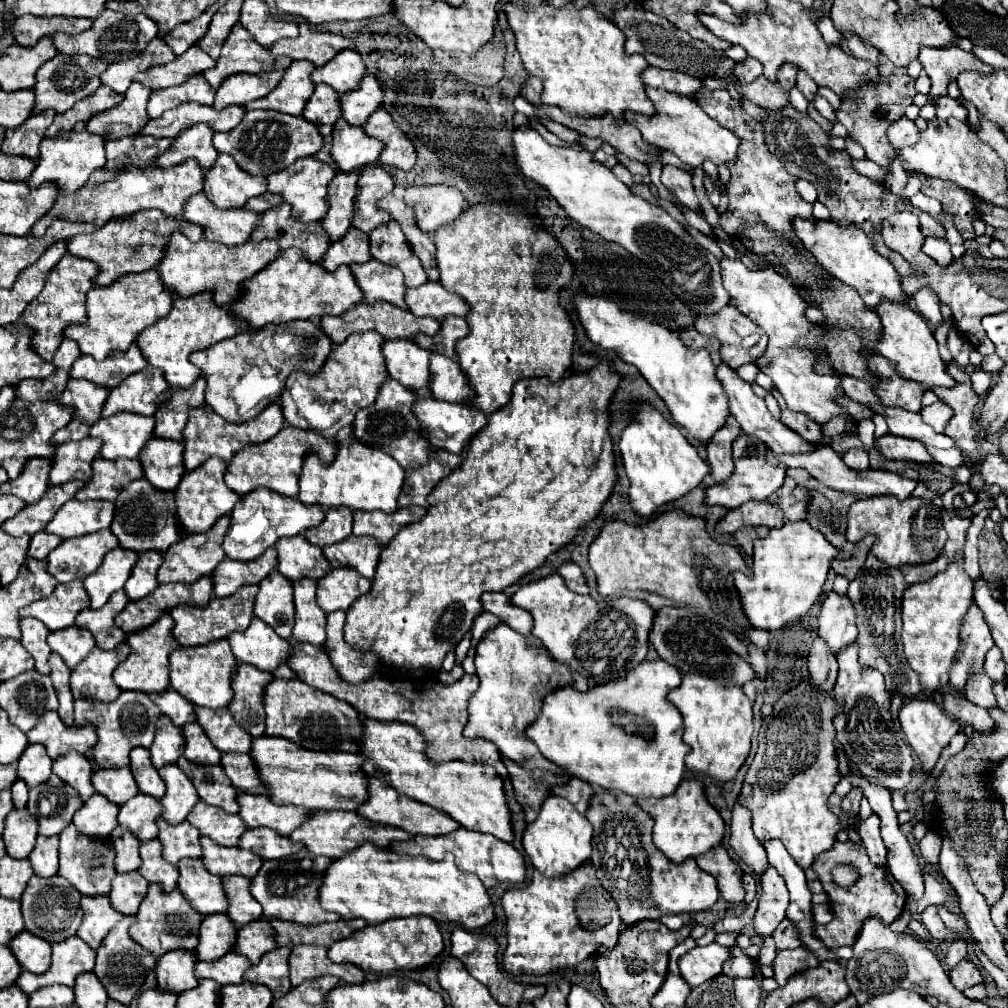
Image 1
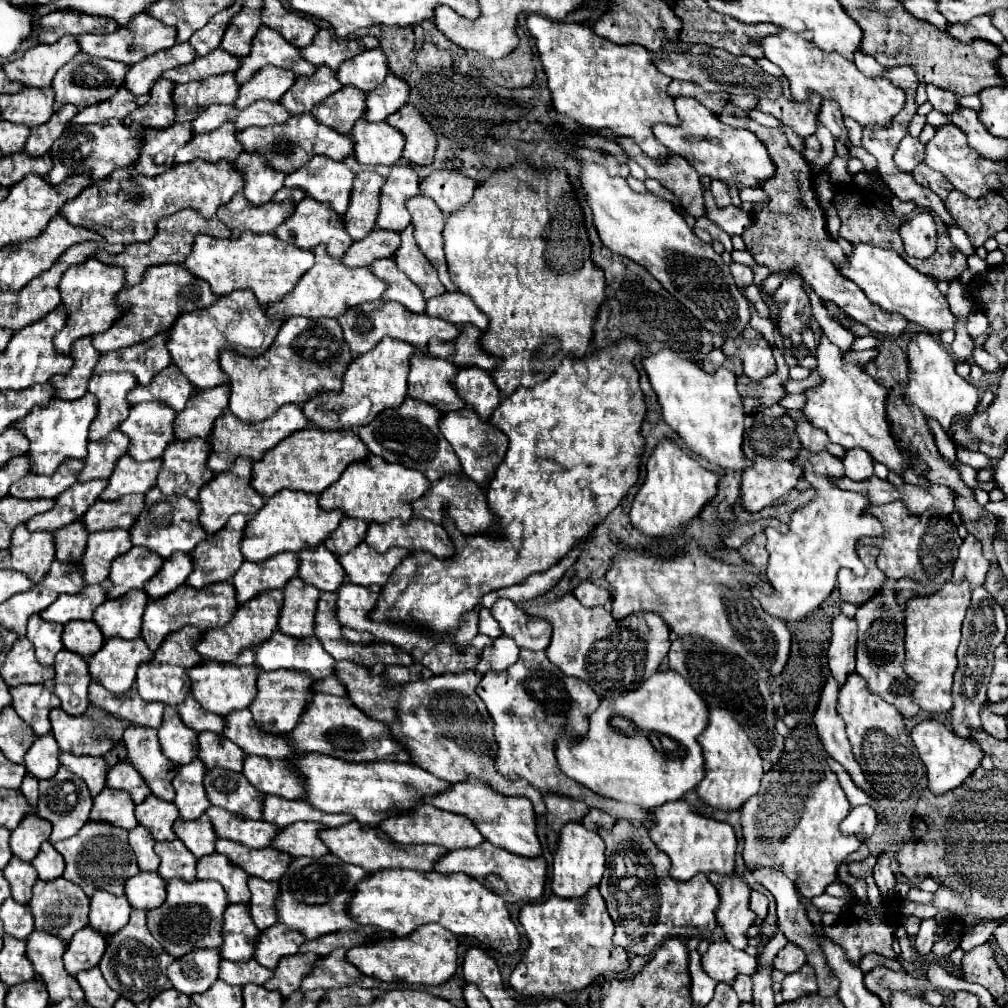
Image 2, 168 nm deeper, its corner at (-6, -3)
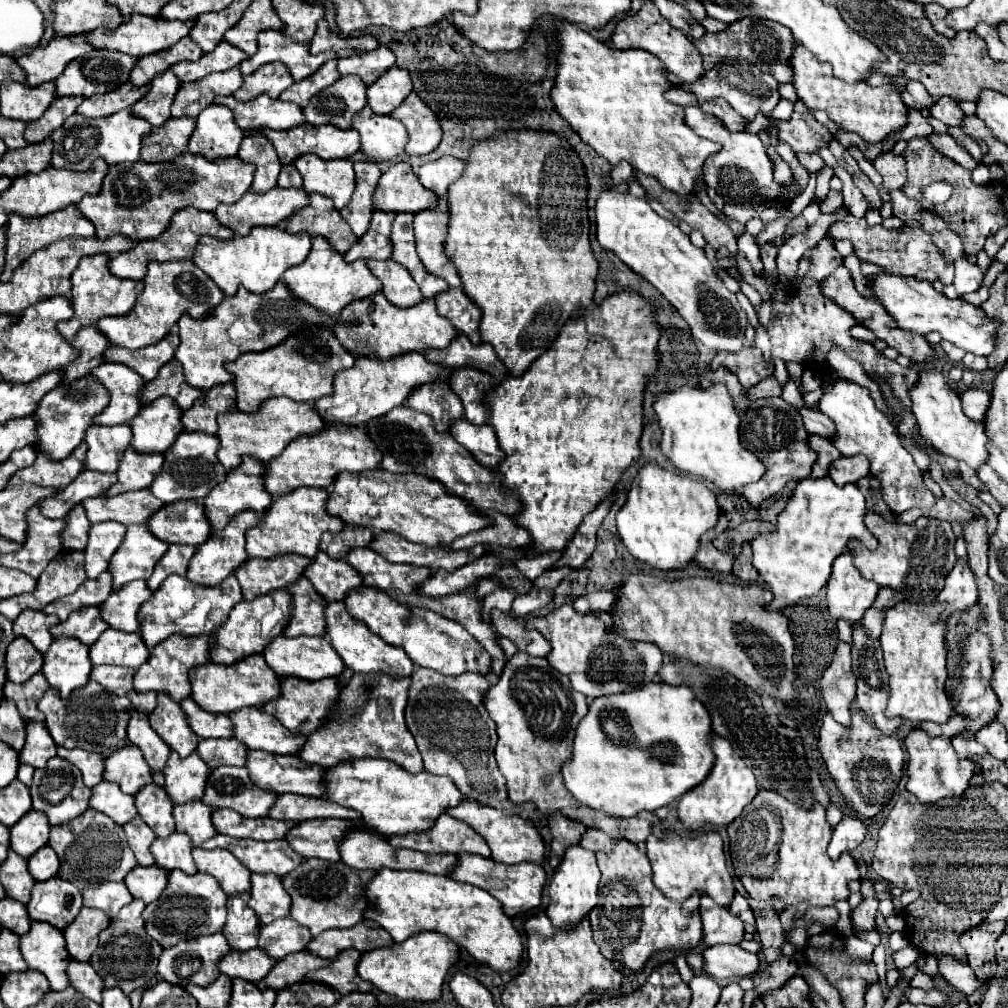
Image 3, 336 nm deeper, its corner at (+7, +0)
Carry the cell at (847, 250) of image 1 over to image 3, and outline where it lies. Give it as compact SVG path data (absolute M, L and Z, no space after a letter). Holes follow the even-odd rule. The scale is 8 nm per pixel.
M882 269L876 275L868 277L868 289L872 291L874 299L884 305L888 315L896 321L900 329L916 331L920 335L926 335L930 331L938 331L942 339L958 345L964 351L970 351L974 355L988 355L992 351L994 333L1000 325L1000 321L990 319L980 307L972 307L964 303L962 299L948 299L932 287L930 281L920 281L916 277L902 277L894 275L886 269Z

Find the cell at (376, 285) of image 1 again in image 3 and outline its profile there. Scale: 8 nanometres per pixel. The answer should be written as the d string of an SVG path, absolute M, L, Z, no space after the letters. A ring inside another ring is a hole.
M370 259L368 269L382 283L382 293L392 305L414 307L424 299L418 285L414 283L410 273L400 263L392 259L386 259L386 261Z

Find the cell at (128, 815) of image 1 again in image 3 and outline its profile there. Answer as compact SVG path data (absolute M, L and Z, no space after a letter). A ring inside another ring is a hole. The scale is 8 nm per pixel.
M154 783L144 785L136 795L136 809L144 823L156 833L156 837L168 837L174 831L172 807L174 803L166 797L166 791Z

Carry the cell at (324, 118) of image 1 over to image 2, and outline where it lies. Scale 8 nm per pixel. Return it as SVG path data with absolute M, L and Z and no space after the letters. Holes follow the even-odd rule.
M343 86L339 92L317 104L311 114L321 124L337 130L339 134L349 134L355 126L355 120L359 120L367 110L365 98L367 94L359 92L359 88Z

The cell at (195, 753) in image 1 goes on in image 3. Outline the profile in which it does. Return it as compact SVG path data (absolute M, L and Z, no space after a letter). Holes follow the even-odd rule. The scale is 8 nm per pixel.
M202 739L196 749L196 753L210 769L216 769L220 765L242 767L246 761L246 751L248 749L244 745L238 745L234 739Z

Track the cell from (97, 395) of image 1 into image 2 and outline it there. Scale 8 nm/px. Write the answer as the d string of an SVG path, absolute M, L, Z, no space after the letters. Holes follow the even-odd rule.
M103 372L89 380L89 392L101 398L99 414L89 428L89 440L103 440L127 418L131 408L127 394L135 386L135 376L131 376L131 372Z

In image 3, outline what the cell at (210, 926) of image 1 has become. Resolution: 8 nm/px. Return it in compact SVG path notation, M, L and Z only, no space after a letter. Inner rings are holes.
M228 897L228 921L222 929L222 935L226 937L228 945L234 951L248 951L258 945L258 929L260 921L256 913L244 903L244 907L238 907L242 899ZM236 905L236 913L234 913Z

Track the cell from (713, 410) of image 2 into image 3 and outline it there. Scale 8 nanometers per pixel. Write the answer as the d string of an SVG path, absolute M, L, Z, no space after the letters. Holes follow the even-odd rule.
M714 383L708 389L678 387L658 393L654 401L658 425L662 429L662 453L682 471L696 477L714 481L722 491L740 493L746 483L758 481L764 473L764 465L744 449L738 441L738 417L734 413L734 401L722 383Z

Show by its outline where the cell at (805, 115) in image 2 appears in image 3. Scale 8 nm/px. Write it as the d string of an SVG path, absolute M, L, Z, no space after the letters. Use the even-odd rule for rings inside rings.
M810 111L806 115L792 113L792 117L788 121L772 119L770 115L766 115L766 117L770 119L770 123L774 123L778 127L778 139L788 143L792 147L792 151L814 153L820 145L826 145L830 139L830 131L824 125L820 125Z

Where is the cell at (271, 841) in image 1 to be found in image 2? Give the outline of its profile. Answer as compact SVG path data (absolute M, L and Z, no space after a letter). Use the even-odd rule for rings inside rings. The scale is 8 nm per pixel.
M311 822L291 824L279 830L271 846L291 856L311 856L311 858L325 856L329 854L329 848L323 844L323 840L319 840L321 830L323 824L311 824Z

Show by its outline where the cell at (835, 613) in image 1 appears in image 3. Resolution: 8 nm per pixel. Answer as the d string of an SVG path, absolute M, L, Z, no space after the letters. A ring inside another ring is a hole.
M838 639L834 659L820 679L820 689L826 701L828 711L842 725L850 725L850 703L856 693L854 675L852 675L852 657L850 645Z

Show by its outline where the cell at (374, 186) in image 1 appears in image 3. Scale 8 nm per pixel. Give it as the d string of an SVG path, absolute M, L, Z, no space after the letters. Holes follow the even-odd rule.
M396 163L382 173L372 195L376 211L384 213L418 213L434 207L434 193L422 187L408 163Z

